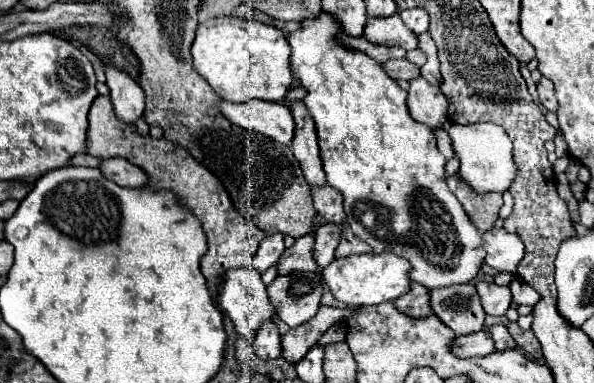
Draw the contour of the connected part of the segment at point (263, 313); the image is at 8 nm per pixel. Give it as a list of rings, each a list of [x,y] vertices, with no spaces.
[[[236,268],[236,270],[228,270],[224,274],[224,280],[218,288],[218,304],[230,316],[236,330],[248,340],[254,338],[254,334],[260,330],[260,326],[264,322],[274,320],[274,306],[268,304],[266,286],[264,286],[260,274],[252,268]]]

